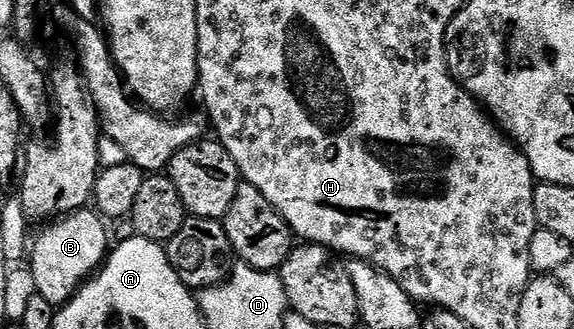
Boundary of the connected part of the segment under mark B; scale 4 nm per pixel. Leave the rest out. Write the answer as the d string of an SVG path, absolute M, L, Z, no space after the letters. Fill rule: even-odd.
M94 208L74 210L61 218L43 225L42 230L32 242L28 254L30 278L34 281L33 289L50 301L55 308L61 308L73 298L83 282L94 277L102 269L111 249L110 234L106 231L107 223Z

